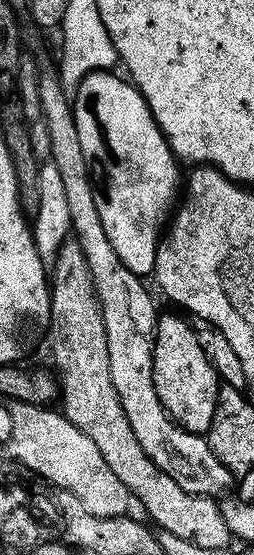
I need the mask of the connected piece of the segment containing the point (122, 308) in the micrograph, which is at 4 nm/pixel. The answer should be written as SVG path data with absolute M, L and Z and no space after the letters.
M42 76L37 83L39 95L39 112L45 116L45 129L49 132L49 149L53 152L51 164L59 171L63 179L63 188L67 195L67 211L69 212L69 228L72 236L83 247L83 259L87 259L87 267L91 273L97 302L103 315L103 327L107 333L107 355L111 383L115 387L115 395L123 407L123 415L127 415L127 423L131 423L131 431L135 431L135 439L139 439L139 447L147 451L151 463L167 473L188 493L198 493L204 497L216 498L229 484L235 480L234 474L211 451L208 440L200 433L192 433L179 427L159 403L159 395L155 395L153 382L153 339L157 332L159 309L153 306L153 297L145 290L146 282L137 277L127 267L123 267L123 259L115 255L115 247L111 247L111 239L107 239L107 231L103 231L103 219L99 219L99 207L95 207L95 190L93 179L89 175L89 163L83 155L83 147L79 147L79 135L75 127L75 119L67 90L56 76Z

